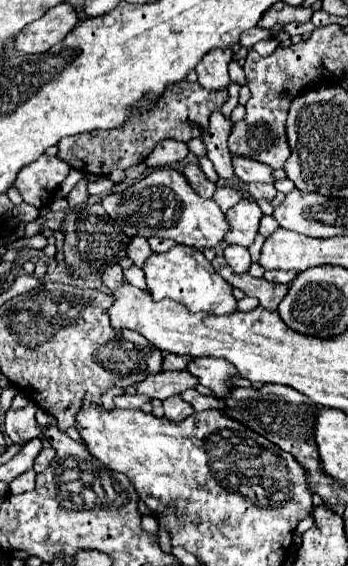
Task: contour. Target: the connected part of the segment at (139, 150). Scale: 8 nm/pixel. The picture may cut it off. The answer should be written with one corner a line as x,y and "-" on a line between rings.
184,82
176,84
176,88
168,88
164,94
164,100
160,100
160,108
156,112
144,112
144,116
136,116
136,120
128,120
124,128
116,130
92,130
84,132
80,136
64,138
60,140
58,156
68,160
76,170
88,172
94,176
106,176
118,168
126,170
134,164
140,164
146,160
146,156
154,150
154,146
166,138
188,142
192,138
198,138
208,128
208,118
212,112
220,110
222,104
228,100
228,92
208,92
200,88
200,84

